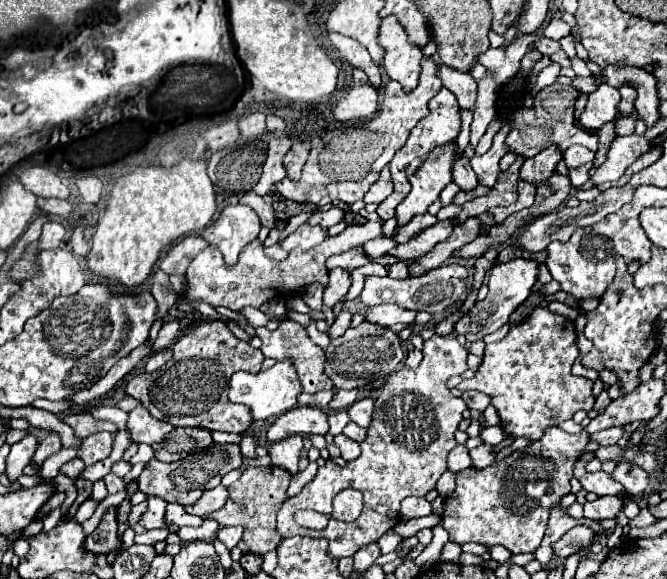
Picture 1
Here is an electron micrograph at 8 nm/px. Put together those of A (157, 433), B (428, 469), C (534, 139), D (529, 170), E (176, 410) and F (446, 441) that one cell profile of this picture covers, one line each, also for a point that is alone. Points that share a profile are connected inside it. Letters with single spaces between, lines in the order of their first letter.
A
B F
C
D
E

